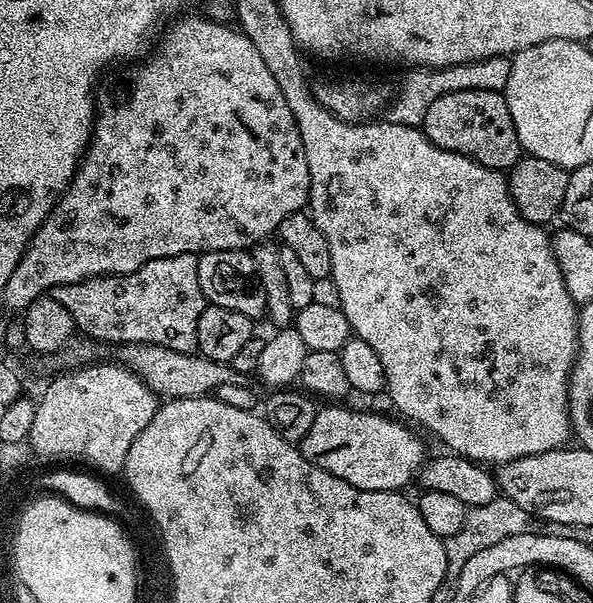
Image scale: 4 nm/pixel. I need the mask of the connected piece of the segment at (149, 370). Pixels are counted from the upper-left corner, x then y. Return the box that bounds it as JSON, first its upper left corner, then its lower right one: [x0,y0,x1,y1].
[118,342,234,400]

